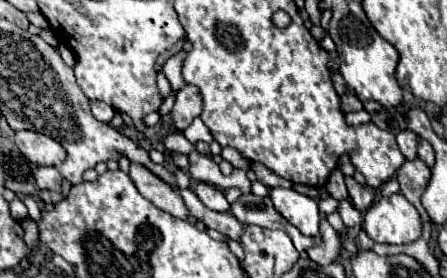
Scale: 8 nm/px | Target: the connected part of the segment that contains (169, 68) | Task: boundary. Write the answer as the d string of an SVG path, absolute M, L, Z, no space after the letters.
M179 50L177 54L173 54L165 64L163 64L163 70L167 74L167 80L171 82L173 90L179 90L185 86L185 80L181 76L181 68L183 68L183 62L187 58L187 52L185 50Z

